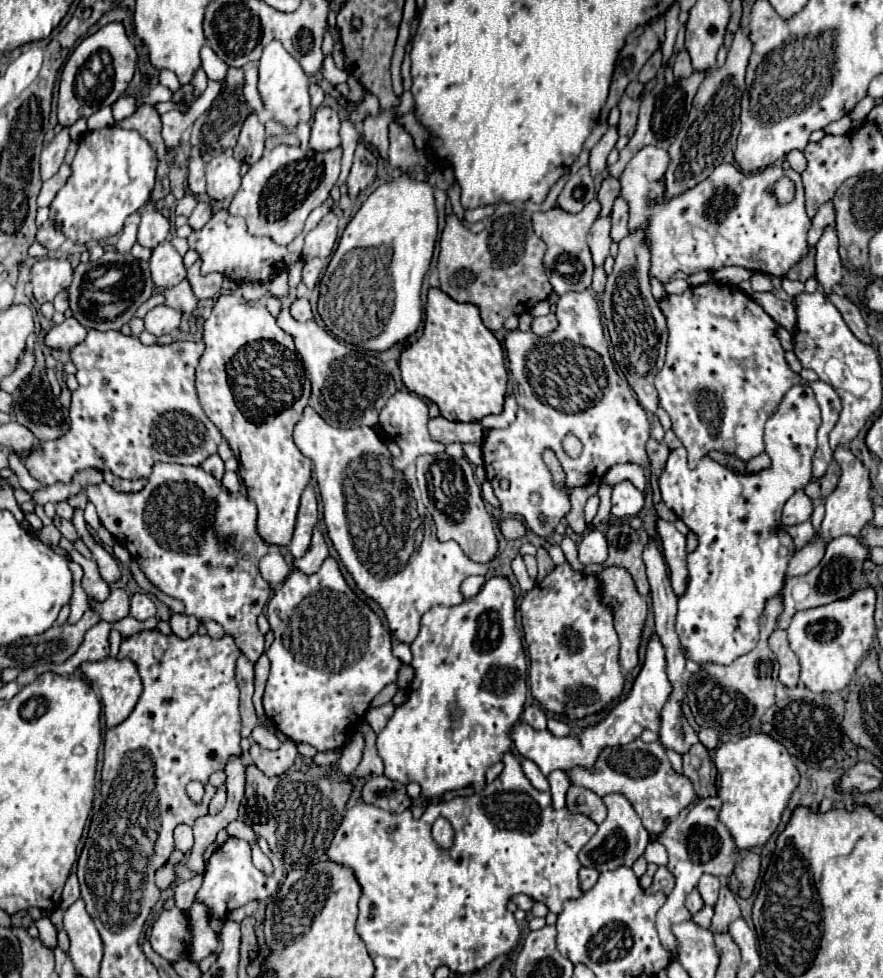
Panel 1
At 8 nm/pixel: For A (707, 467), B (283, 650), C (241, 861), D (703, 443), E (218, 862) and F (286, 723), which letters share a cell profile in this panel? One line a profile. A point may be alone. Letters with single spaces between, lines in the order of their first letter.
A
B F
C E
D

